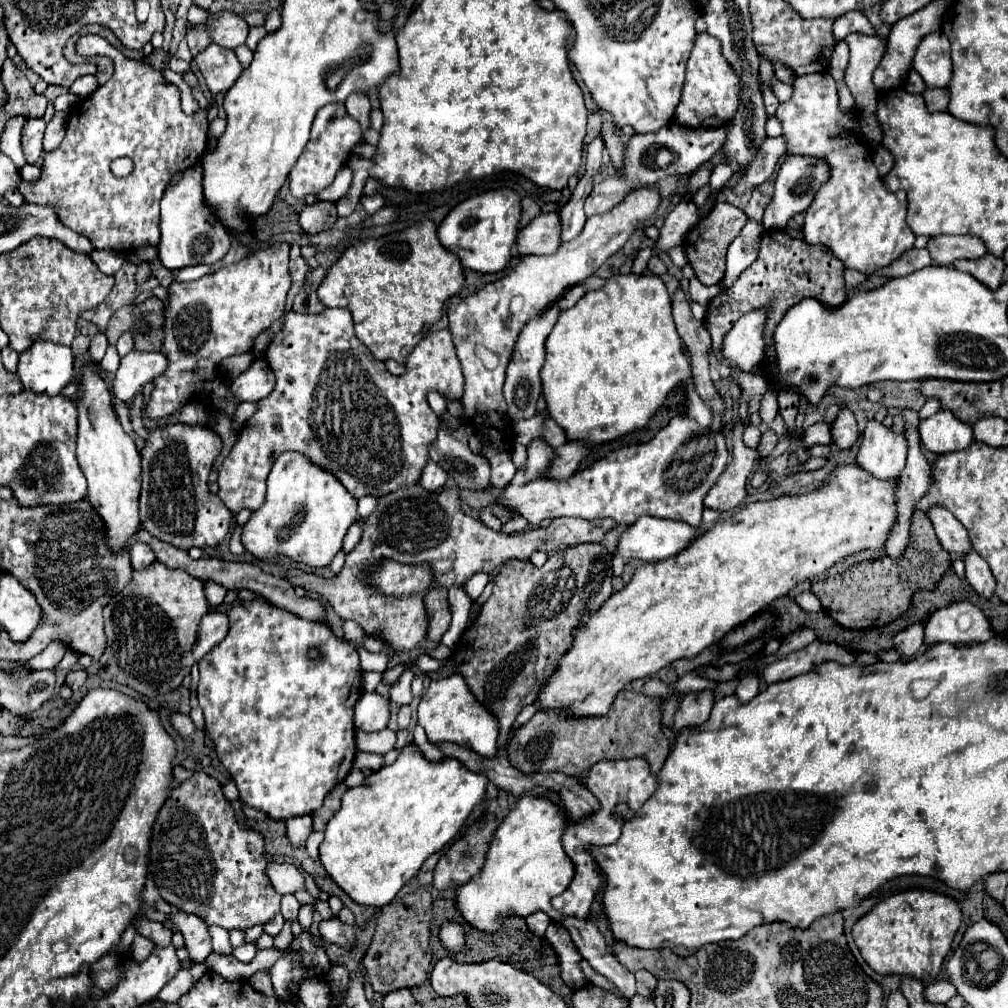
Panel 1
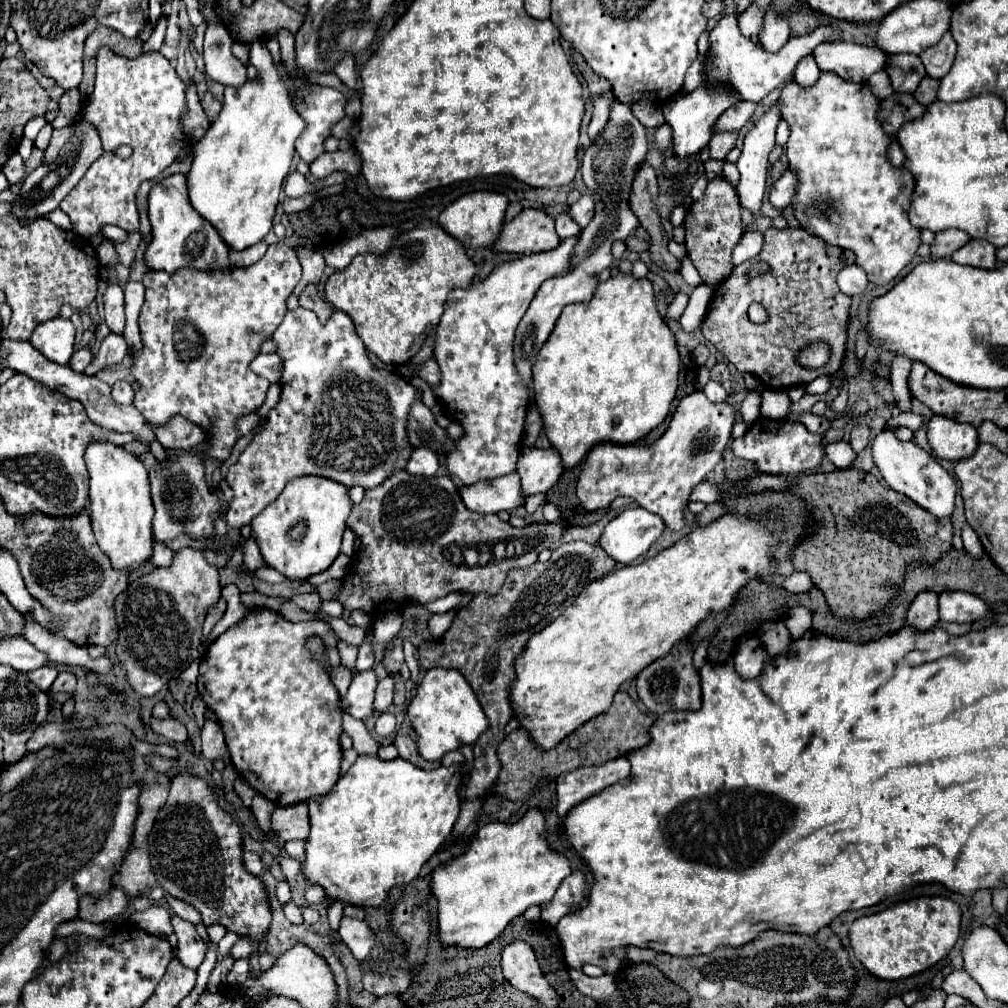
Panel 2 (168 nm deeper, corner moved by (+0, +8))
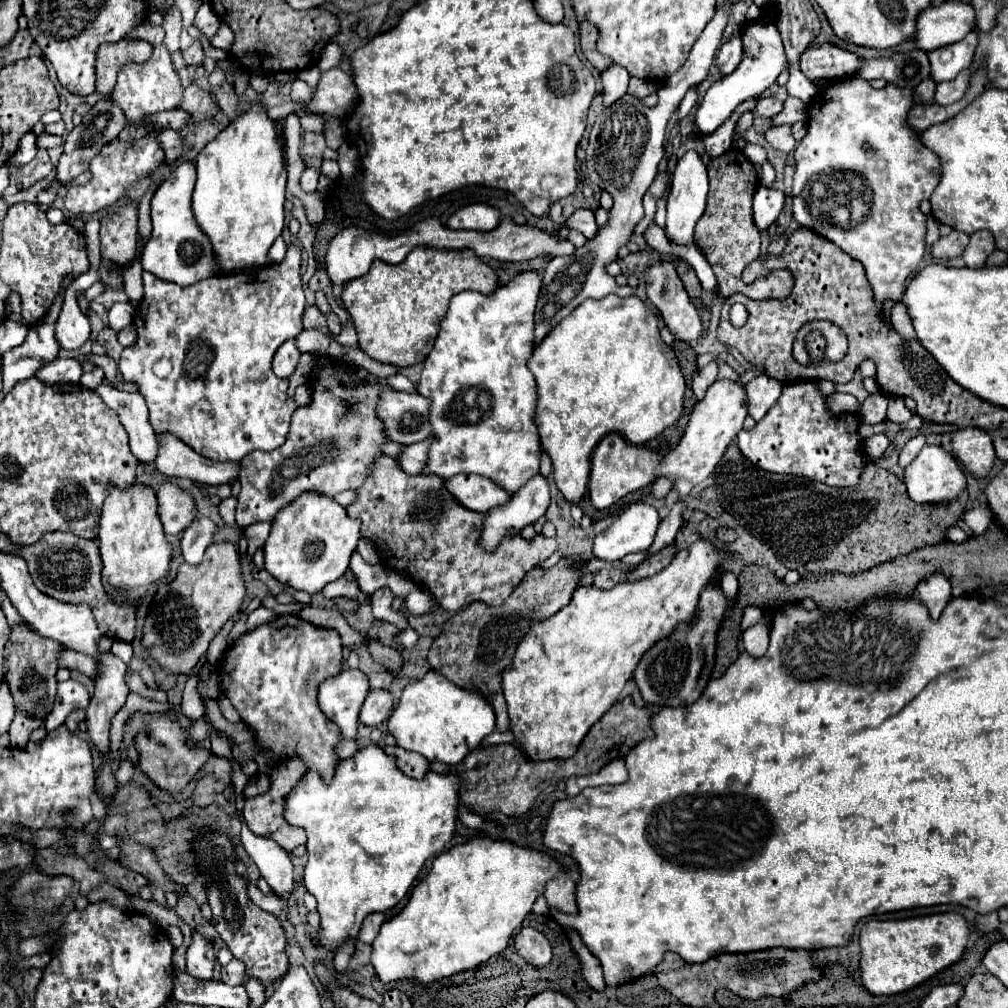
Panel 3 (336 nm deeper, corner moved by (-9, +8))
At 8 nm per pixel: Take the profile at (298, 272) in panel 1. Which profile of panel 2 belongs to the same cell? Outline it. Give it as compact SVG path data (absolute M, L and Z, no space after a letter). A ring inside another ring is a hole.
M299 248L297 254L299 254L299 262L303 266L303 278L299 280L295 294L299 294L307 284L313 284L319 288L319 280L323 276L323 268L325 268L323 254L315 248Z

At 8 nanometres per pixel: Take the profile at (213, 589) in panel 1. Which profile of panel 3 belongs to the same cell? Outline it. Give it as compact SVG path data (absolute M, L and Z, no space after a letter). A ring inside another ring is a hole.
M260 606L260 608L256 608L254 612L248 614L248 618L246 618L246 630L254 630L254 628L258 628L258 626L270 622L274 616L276 616L276 614L274 614L272 610Z

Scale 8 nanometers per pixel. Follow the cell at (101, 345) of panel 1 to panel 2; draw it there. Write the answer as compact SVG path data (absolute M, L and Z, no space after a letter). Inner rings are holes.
M81 348L81 350L73 352L73 356L71 356L71 360L69 360L69 366L71 366L73 372L83 372L85 366L87 366L91 360L93 360L93 358L91 358L89 348Z

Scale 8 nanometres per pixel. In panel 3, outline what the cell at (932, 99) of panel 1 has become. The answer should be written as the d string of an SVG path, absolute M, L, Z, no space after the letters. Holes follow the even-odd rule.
M928 78L928 80L920 82L918 88L914 90L914 102L930 104L930 102L934 102L934 92L936 92L936 82L932 78Z

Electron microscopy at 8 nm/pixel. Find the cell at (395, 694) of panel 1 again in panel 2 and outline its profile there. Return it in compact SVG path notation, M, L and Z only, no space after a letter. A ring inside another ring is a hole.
M387 676L387 678L379 680L377 690L375 690L375 702L373 702L375 712L385 712L387 710L387 706L393 702L393 688L395 688L393 676Z

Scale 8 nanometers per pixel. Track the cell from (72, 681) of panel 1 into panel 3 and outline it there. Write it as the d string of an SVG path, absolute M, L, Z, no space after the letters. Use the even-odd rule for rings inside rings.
M76 680L60 682L58 684L58 696L56 696L54 708L48 714L44 728L50 732L50 730L62 726L64 720L66 720L66 716L74 708L86 708L88 700L90 700L90 694L88 694L88 690L80 682L76 682Z

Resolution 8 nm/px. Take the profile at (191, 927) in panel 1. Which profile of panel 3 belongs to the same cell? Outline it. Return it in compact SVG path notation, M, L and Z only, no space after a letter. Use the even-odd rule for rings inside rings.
M192 932L192 942L186 950L186 972L200 980L210 980L214 970L214 948L212 944L200 934Z

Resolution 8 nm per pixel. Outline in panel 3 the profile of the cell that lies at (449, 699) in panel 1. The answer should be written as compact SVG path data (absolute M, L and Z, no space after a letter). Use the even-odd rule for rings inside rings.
M430 670L422 680L412 680L404 688L400 702L388 720L388 730L392 736L396 736L398 746L402 746L410 752L418 752L430 762L458 764L470 750L480 746L482 738L486 738L494 730L494 724L496 724L494 710L486 704L486 698L482 698L482 694L478 690L458 688L458 686L450 684L450 680L446 680L446 676L442 676L440 672Z

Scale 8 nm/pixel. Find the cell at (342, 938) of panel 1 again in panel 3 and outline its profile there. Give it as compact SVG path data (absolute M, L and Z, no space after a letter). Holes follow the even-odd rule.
M474 838L450 848L448 852L442 852L436 856L430 874L414 888L408 906L380 926L370 954L370 962L378 978L382 978L382 982L414 978L420 984L432 984L434 980L484 964L490 956L508 946L514 930L532 910L536 898L544 894L546 882L560 874L566 874L566 868L560 860L510 840Z

